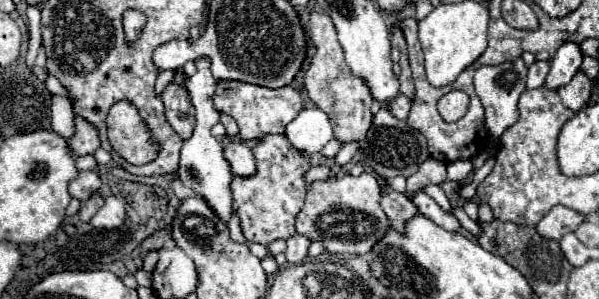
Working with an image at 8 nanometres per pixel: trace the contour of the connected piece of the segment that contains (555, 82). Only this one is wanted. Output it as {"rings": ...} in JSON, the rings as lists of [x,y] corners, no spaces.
{"rings":[[[565,41],[557,49],[557,53],[551,61],[551,71],[547,75],[545,87],[547,89],[557,89],[561,85],[567,85],[573,79],[573,75],[581,69],[581,61],[583,61],[583,53],[581,53],[579,43]]]}

